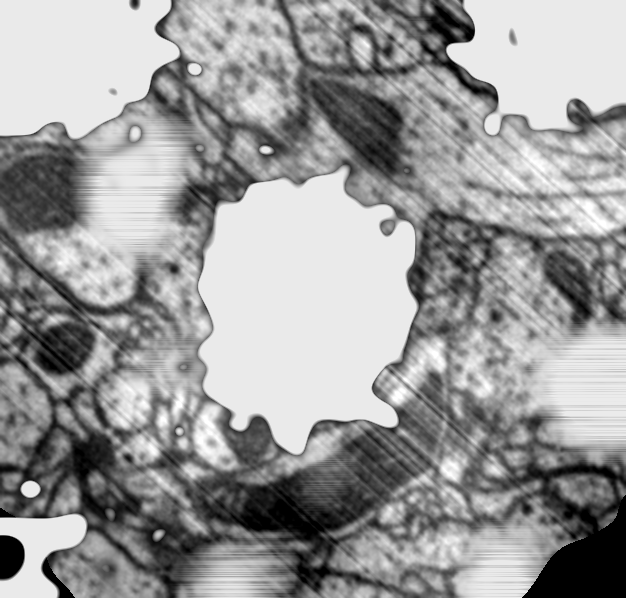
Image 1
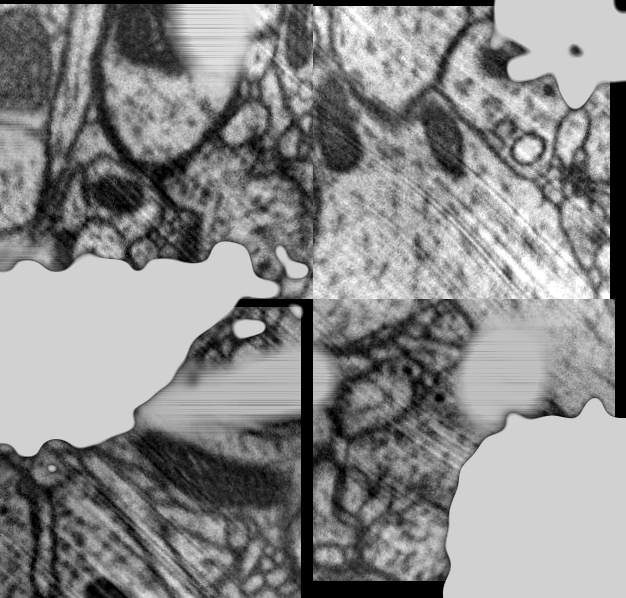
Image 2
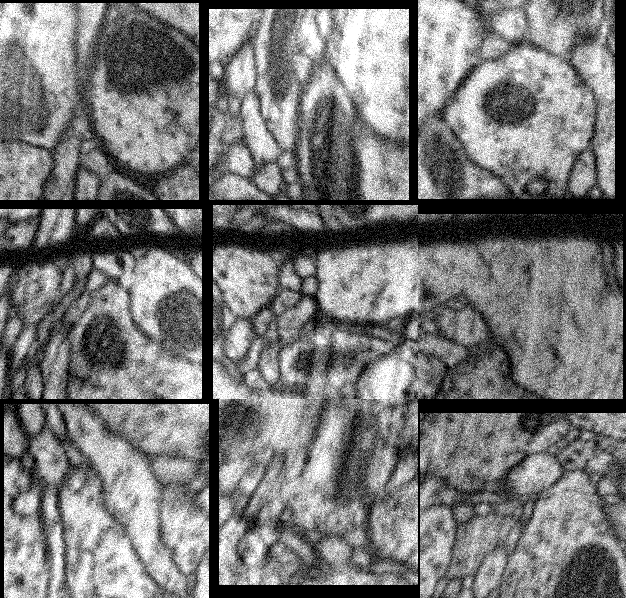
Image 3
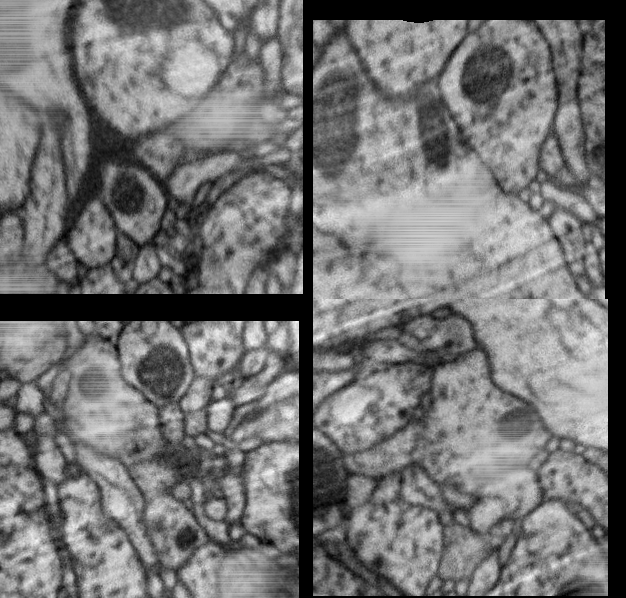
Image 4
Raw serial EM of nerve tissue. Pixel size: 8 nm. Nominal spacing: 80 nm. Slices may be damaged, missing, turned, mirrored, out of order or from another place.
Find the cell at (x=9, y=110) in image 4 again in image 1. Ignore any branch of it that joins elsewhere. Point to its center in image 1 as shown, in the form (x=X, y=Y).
(x=11, y=414)

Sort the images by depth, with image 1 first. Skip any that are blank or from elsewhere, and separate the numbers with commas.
1, 2, 3, 4

